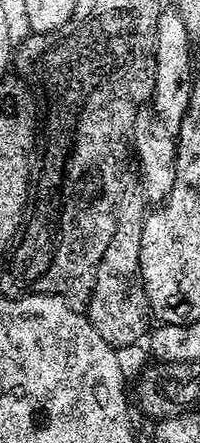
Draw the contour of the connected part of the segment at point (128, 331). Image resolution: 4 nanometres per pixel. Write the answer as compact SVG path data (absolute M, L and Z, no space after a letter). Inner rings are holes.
M131 199L124 204L119 214L117 231L113 231L113 239L109 239L109 247L105 247L101 263L97 263L95 290L85 305L87 318L93 327L97 327L97 335L101 335L105 343L116 347L135 345L142 337L144 340L153 321L151 304L147 301L141 275L141 231L145 208L144 202L139 201Z

